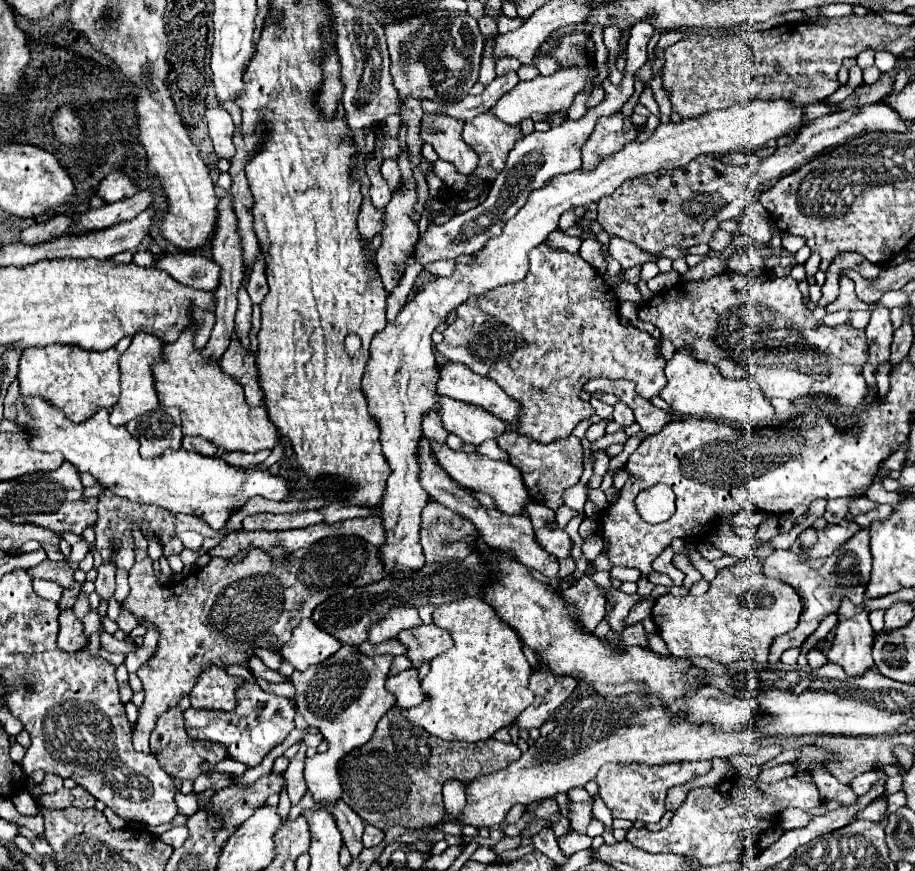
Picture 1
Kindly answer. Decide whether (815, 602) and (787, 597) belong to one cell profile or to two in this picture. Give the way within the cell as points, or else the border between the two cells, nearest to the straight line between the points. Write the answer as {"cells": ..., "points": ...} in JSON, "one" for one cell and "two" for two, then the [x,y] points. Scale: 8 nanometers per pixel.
{"cells":"two","points":[[763,566],[766,576],[790,584],[791,587],[798,591],[802,599],[803,612],[799,617],[798,625],[790,633],[778,636]]}

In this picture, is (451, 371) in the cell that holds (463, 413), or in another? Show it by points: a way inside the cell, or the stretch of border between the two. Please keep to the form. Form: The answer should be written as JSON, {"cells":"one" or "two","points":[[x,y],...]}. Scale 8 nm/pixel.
{"cells":"two","points":[[437,396],[447,396],[452,398],[452,400],[459,400],[466,404],[479,406],[482,410],[486,410],[486,412],[491,414]]}

